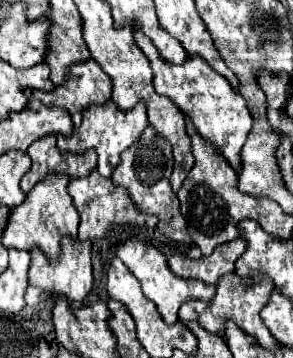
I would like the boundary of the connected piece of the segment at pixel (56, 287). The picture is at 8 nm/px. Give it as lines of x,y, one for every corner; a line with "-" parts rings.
71,236
61,238
61,252
55,260
47,258
39,248
31,248
31,268
29,268
29,284
37,286
47,292
63,294
67,300
73,302
83,302
85,296
91,292
93,286
93,276
91,276
91,242
89,240
79,240

